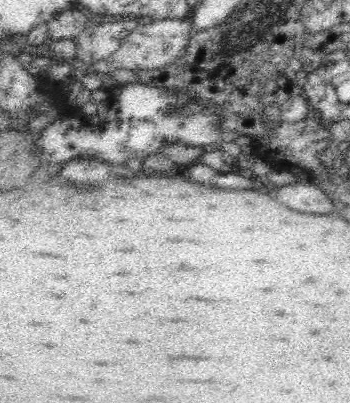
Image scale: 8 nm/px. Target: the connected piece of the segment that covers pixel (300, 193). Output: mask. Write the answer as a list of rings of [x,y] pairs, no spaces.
[[[296,182],[279,187],[277,198],[291,210],[305,214],[329,214],[333,212],[331,194],[313,184]]]

